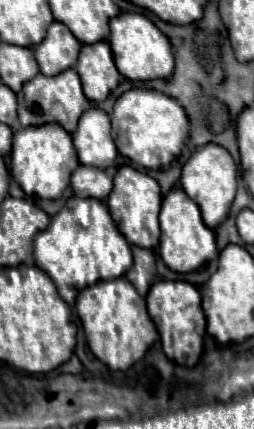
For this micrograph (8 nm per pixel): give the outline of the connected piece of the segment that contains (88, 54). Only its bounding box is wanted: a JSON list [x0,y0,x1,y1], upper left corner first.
[76,41,120,101]

